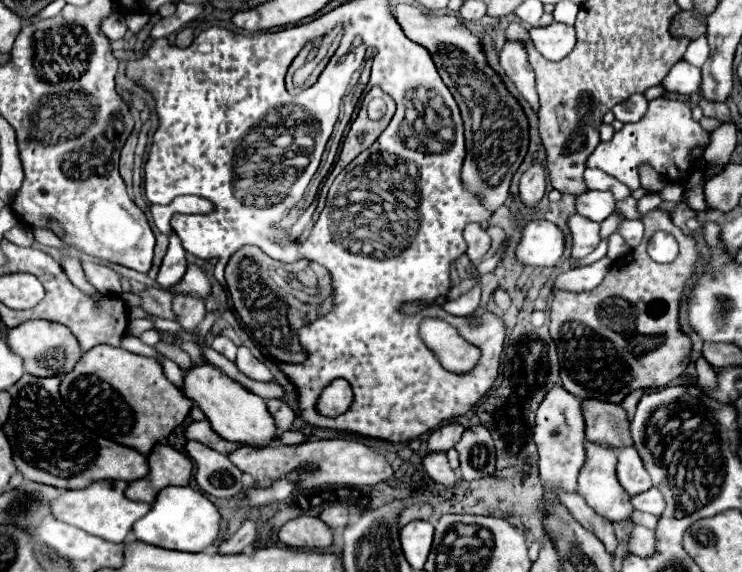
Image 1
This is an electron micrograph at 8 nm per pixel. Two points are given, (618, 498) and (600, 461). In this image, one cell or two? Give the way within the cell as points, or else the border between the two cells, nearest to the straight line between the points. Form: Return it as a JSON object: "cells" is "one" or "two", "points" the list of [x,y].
{"cells":"one","points":[[604,479]]}

